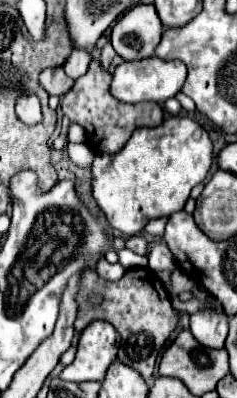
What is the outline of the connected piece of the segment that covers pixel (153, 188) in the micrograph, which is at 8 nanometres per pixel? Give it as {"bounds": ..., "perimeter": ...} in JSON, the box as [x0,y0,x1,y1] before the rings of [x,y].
{"bounds":[91,116,213,236],"perimeter":[[[173,116],[155,128],[133,132],[115,156],[97,154],[91,166],[93,198],[111,228],[135,236],[151,218],[183,210],[193,186],[205,180],[213,164],[213,142],[207,130],[189,116]]]}

